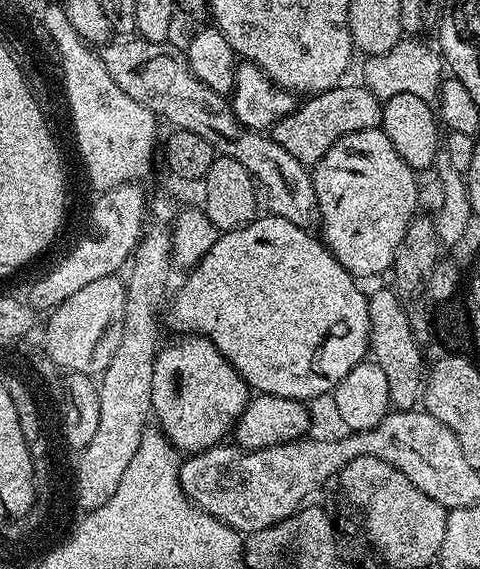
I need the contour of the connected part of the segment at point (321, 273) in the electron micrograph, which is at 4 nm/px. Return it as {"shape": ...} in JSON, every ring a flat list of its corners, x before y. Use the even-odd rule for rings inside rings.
{"shape":[[266,213,258,216,245,226,240,226,234,230,227,230,218,233,215,244,201,261,188,271,185,283,177,290,177,295,173,298,173,318,182,326,182,331,193,336,209,338,219,348,219,352,243,376,243,380,249,385,250,391,257,394,270,394,271,396,283,396,284,398,294,398,297,402,308,403,310,399,319,397,321,394,332,392,355,368,355,364,366,361,369,349,369,299,366,291,361,291,358,279,347,273,343,264,339,264,333,259,333,253,324,244,320,237,309,235,310,231,304,226,291,224,291,220,280,218,277,214]]}

